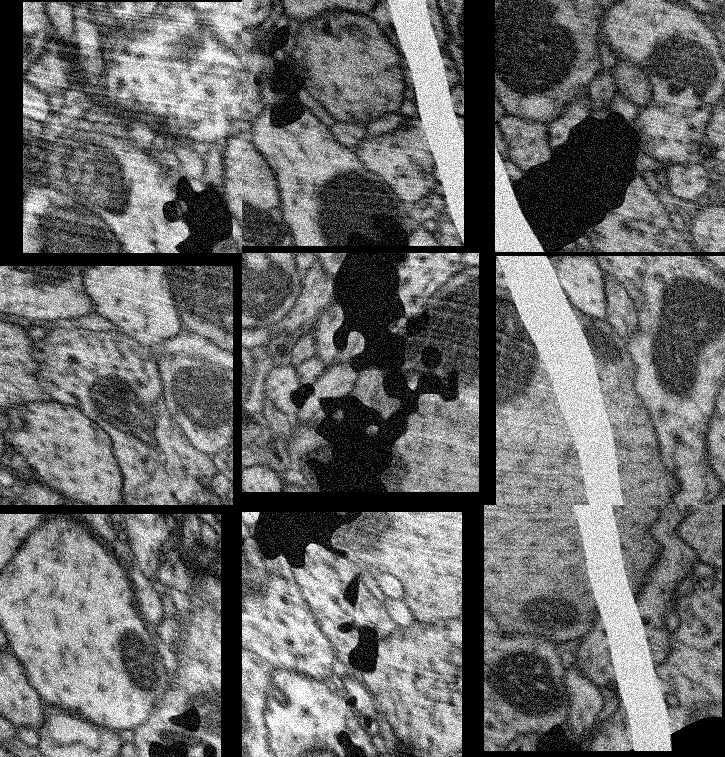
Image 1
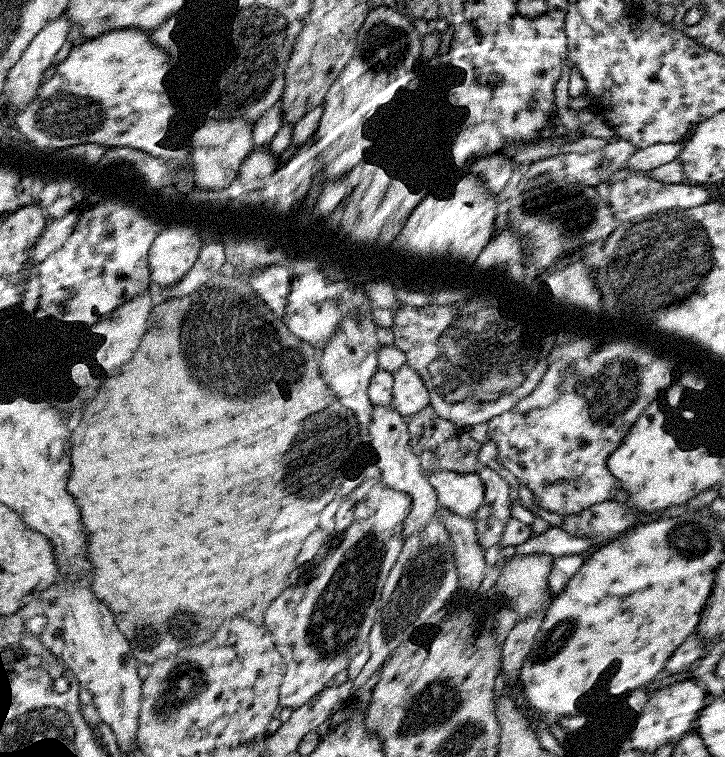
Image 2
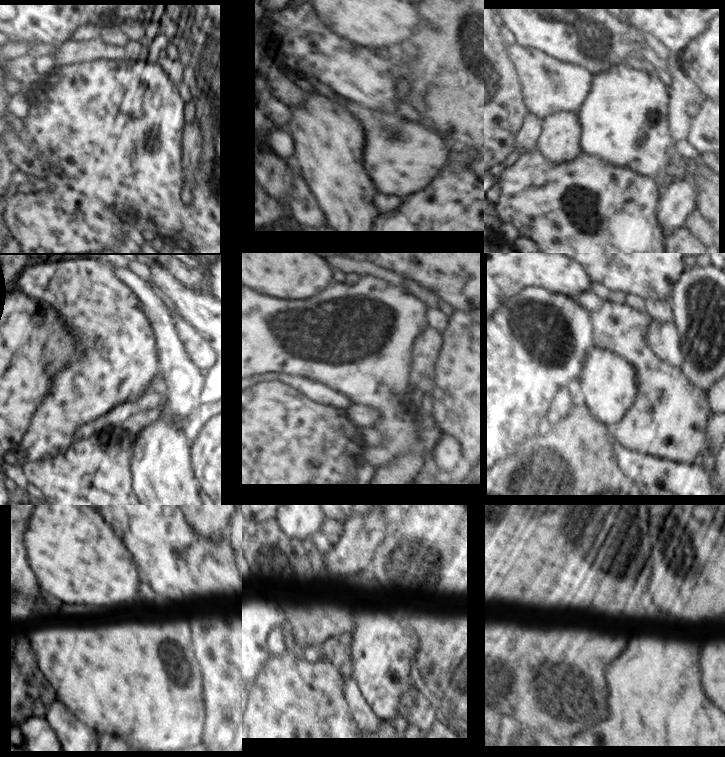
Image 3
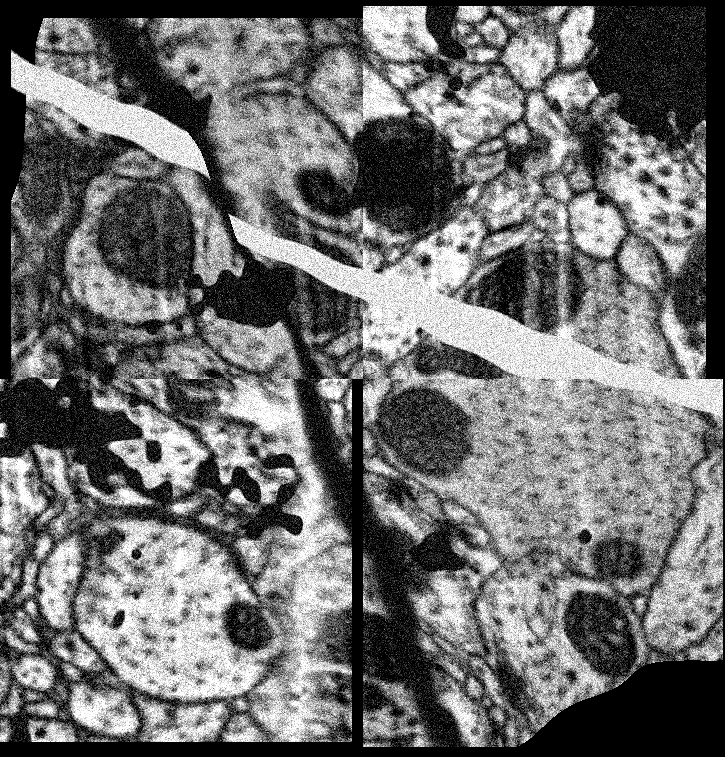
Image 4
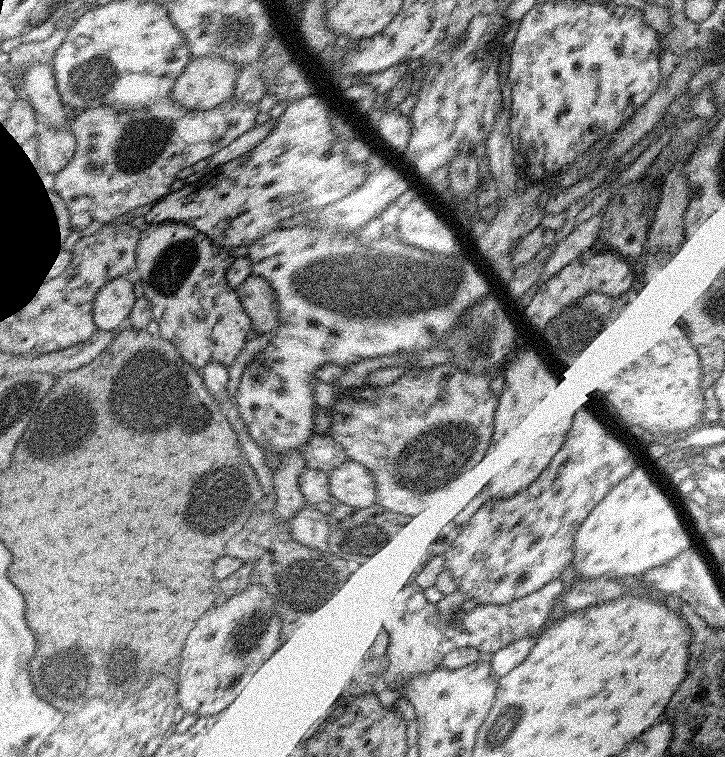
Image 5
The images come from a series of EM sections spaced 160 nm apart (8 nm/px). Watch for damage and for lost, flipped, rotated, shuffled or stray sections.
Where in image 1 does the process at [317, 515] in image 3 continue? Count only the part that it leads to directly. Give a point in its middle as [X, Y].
[282, 386]

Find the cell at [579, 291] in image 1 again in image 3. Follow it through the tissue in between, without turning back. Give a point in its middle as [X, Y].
[608, 386]

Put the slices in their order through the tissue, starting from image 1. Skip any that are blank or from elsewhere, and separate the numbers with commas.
1, 4, 2, 5, 3

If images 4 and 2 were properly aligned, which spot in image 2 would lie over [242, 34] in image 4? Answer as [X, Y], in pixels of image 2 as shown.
[488, 88]

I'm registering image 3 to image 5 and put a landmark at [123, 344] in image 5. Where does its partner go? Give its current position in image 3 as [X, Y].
[577, 439]

